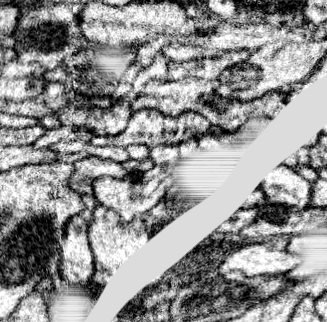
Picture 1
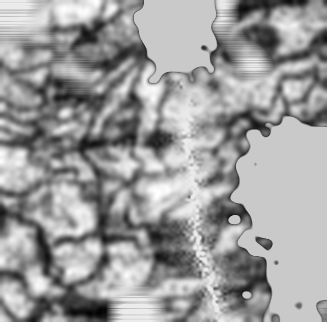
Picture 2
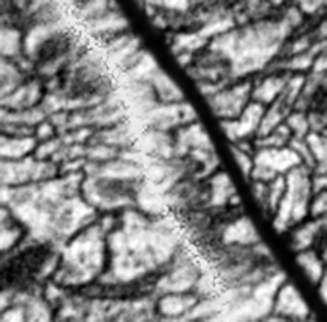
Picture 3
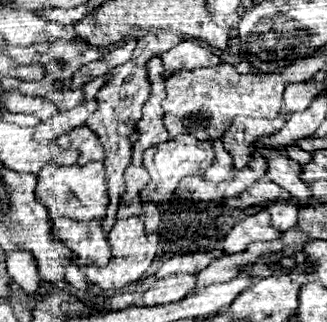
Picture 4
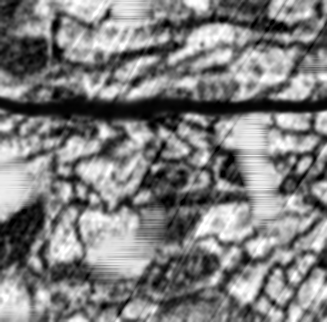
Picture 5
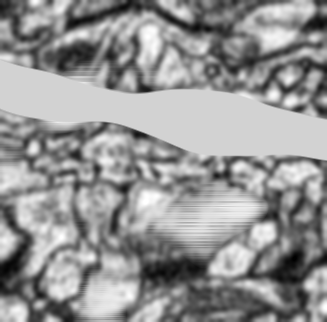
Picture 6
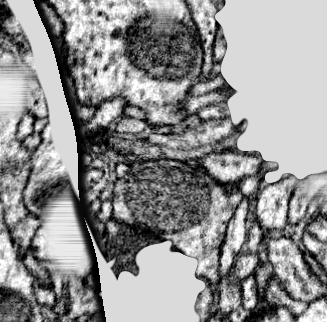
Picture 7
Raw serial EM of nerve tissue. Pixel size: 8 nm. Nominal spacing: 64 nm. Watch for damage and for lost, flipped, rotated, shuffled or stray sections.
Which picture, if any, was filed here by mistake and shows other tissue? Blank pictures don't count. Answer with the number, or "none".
7

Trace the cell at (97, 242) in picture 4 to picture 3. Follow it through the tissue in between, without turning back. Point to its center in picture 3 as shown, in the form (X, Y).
(85, 260)

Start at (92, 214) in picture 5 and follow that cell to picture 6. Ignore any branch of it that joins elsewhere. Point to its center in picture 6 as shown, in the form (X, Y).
(118, 285)

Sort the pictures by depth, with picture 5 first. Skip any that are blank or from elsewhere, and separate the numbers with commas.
5, 1, 3, 6, 2, 4

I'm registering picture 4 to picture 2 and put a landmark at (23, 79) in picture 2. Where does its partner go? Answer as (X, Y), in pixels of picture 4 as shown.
(21, 54)

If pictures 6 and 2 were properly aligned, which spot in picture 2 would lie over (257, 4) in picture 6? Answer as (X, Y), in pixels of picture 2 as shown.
(263, 8)

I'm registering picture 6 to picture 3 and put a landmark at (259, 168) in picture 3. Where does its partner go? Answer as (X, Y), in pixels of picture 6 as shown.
(271, 176)

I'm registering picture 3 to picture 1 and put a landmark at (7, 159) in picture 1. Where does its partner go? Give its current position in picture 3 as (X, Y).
(10, 177)

